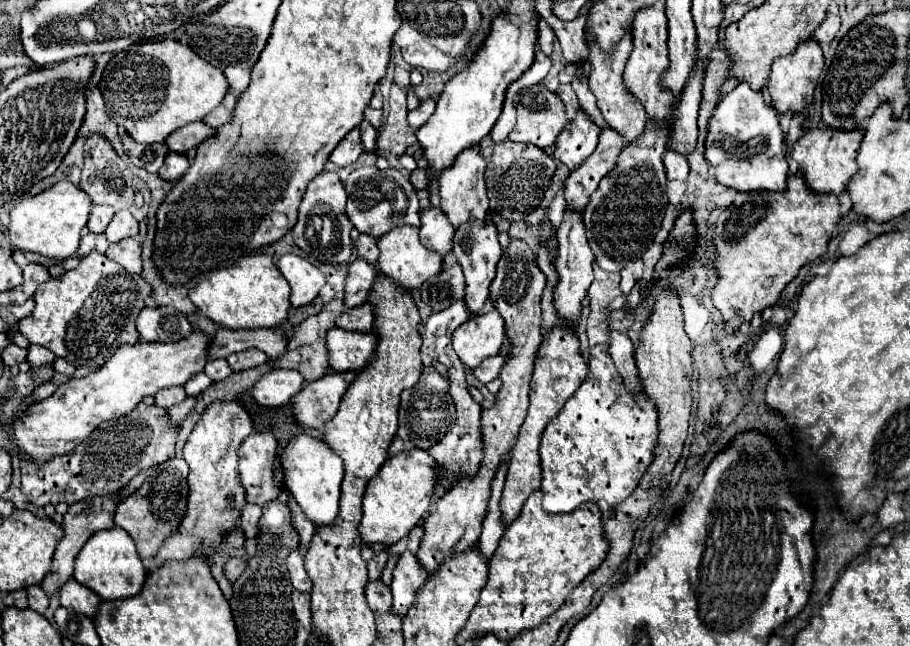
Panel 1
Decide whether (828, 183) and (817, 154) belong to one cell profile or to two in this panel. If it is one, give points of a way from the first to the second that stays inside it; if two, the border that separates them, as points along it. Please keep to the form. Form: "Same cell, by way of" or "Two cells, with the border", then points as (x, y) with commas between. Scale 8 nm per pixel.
Same cell, by way of (825, 170)

